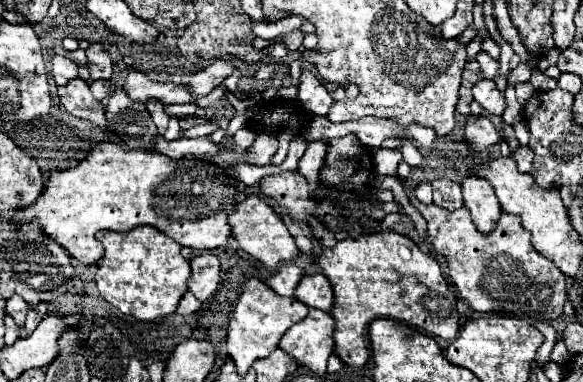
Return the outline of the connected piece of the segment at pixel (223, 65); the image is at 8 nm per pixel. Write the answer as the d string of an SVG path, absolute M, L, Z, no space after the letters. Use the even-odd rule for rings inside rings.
M214 60L208 68L196 72L196 74L166 74L160 70L148 72L148 78L154 82L176 82L176 84L186 84L190 88L190 92L194 92L196 96L208 94L212 88L220 86L232 72L236 70L234 60Z

